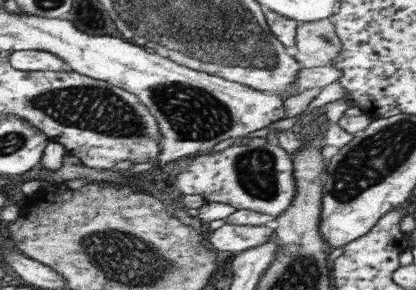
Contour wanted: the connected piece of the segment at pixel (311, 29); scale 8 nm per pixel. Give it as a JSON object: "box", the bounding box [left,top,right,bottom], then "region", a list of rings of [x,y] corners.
{"box":[296,19,341,68],"region":[[[329,19],[299,22],[296,58],[304,68],[330,66],[341,51],[339,36]]]}

